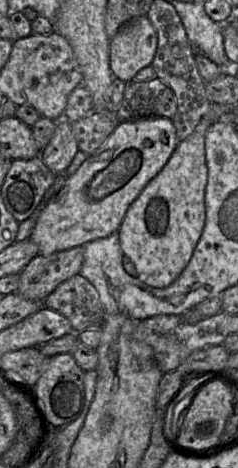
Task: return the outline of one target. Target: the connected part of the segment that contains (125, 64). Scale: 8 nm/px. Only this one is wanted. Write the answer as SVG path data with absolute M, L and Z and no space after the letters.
M147 16L137 17L124 25L110 41L110 68L114 78L125 83L134 81L140 70L152 65L157 45L157 32Z

